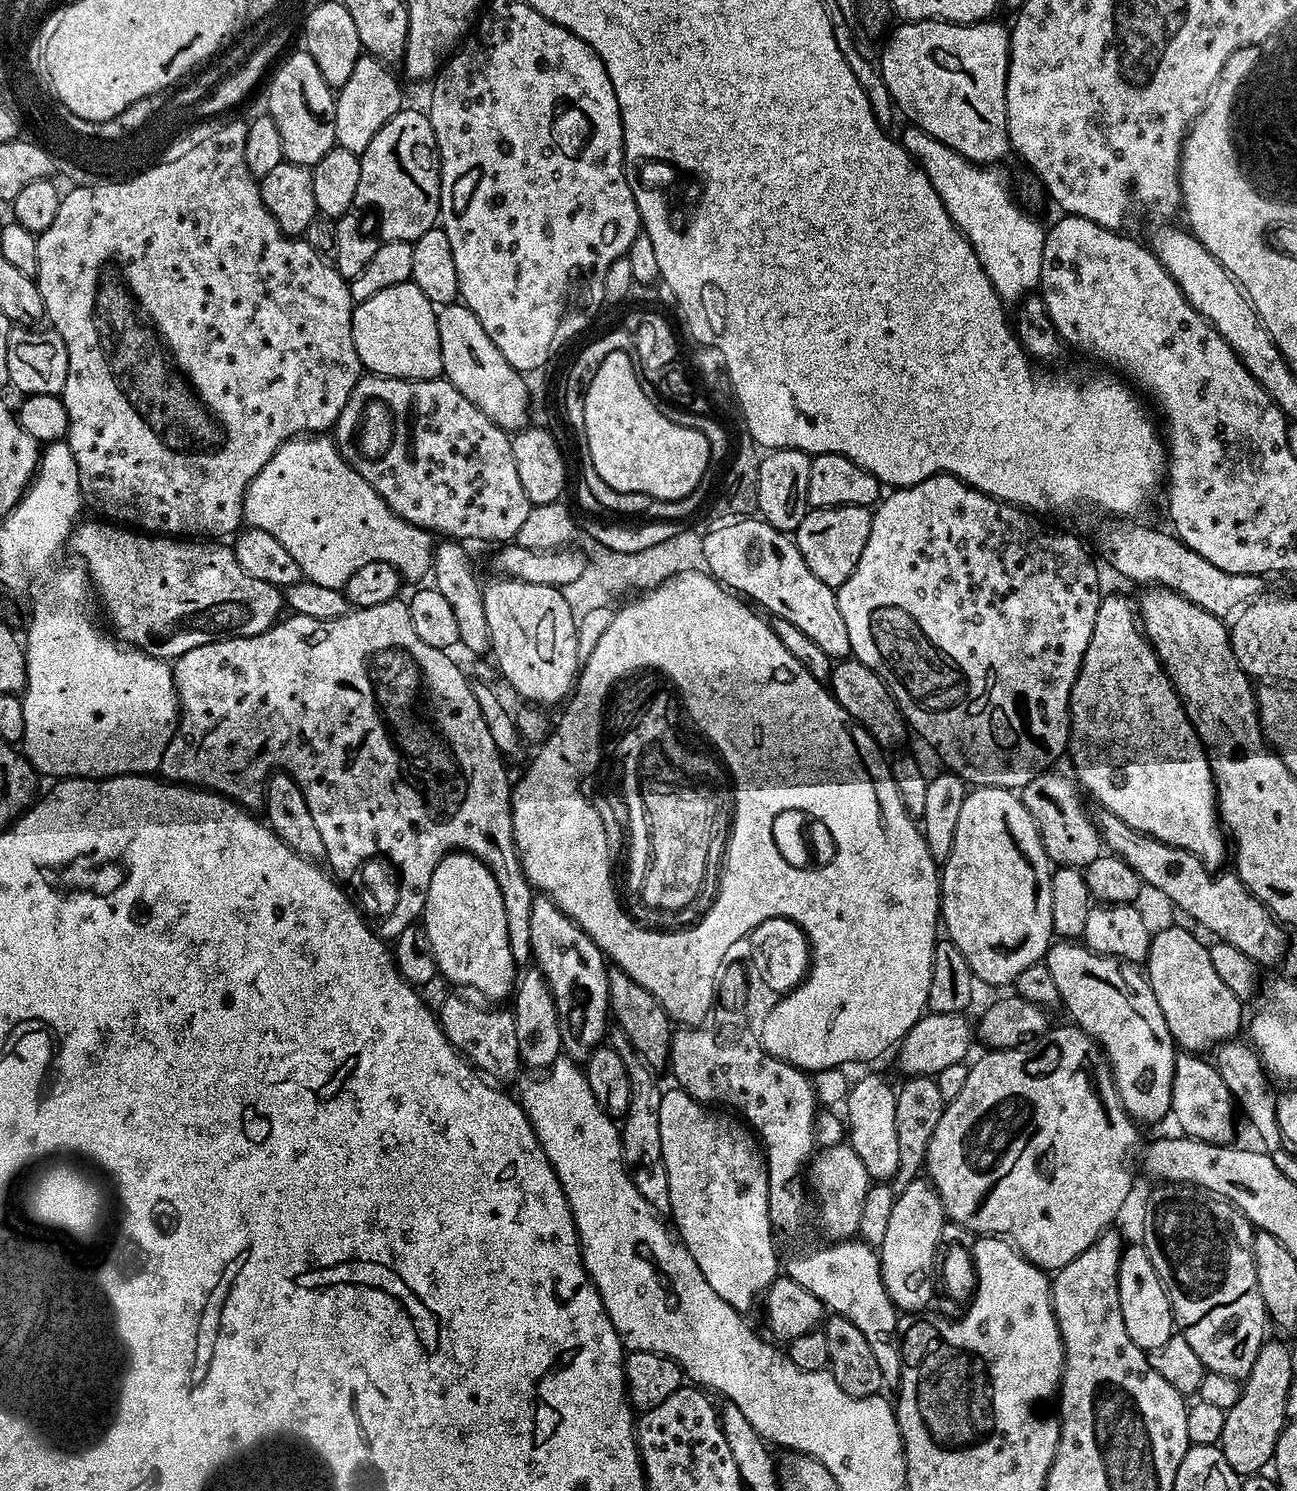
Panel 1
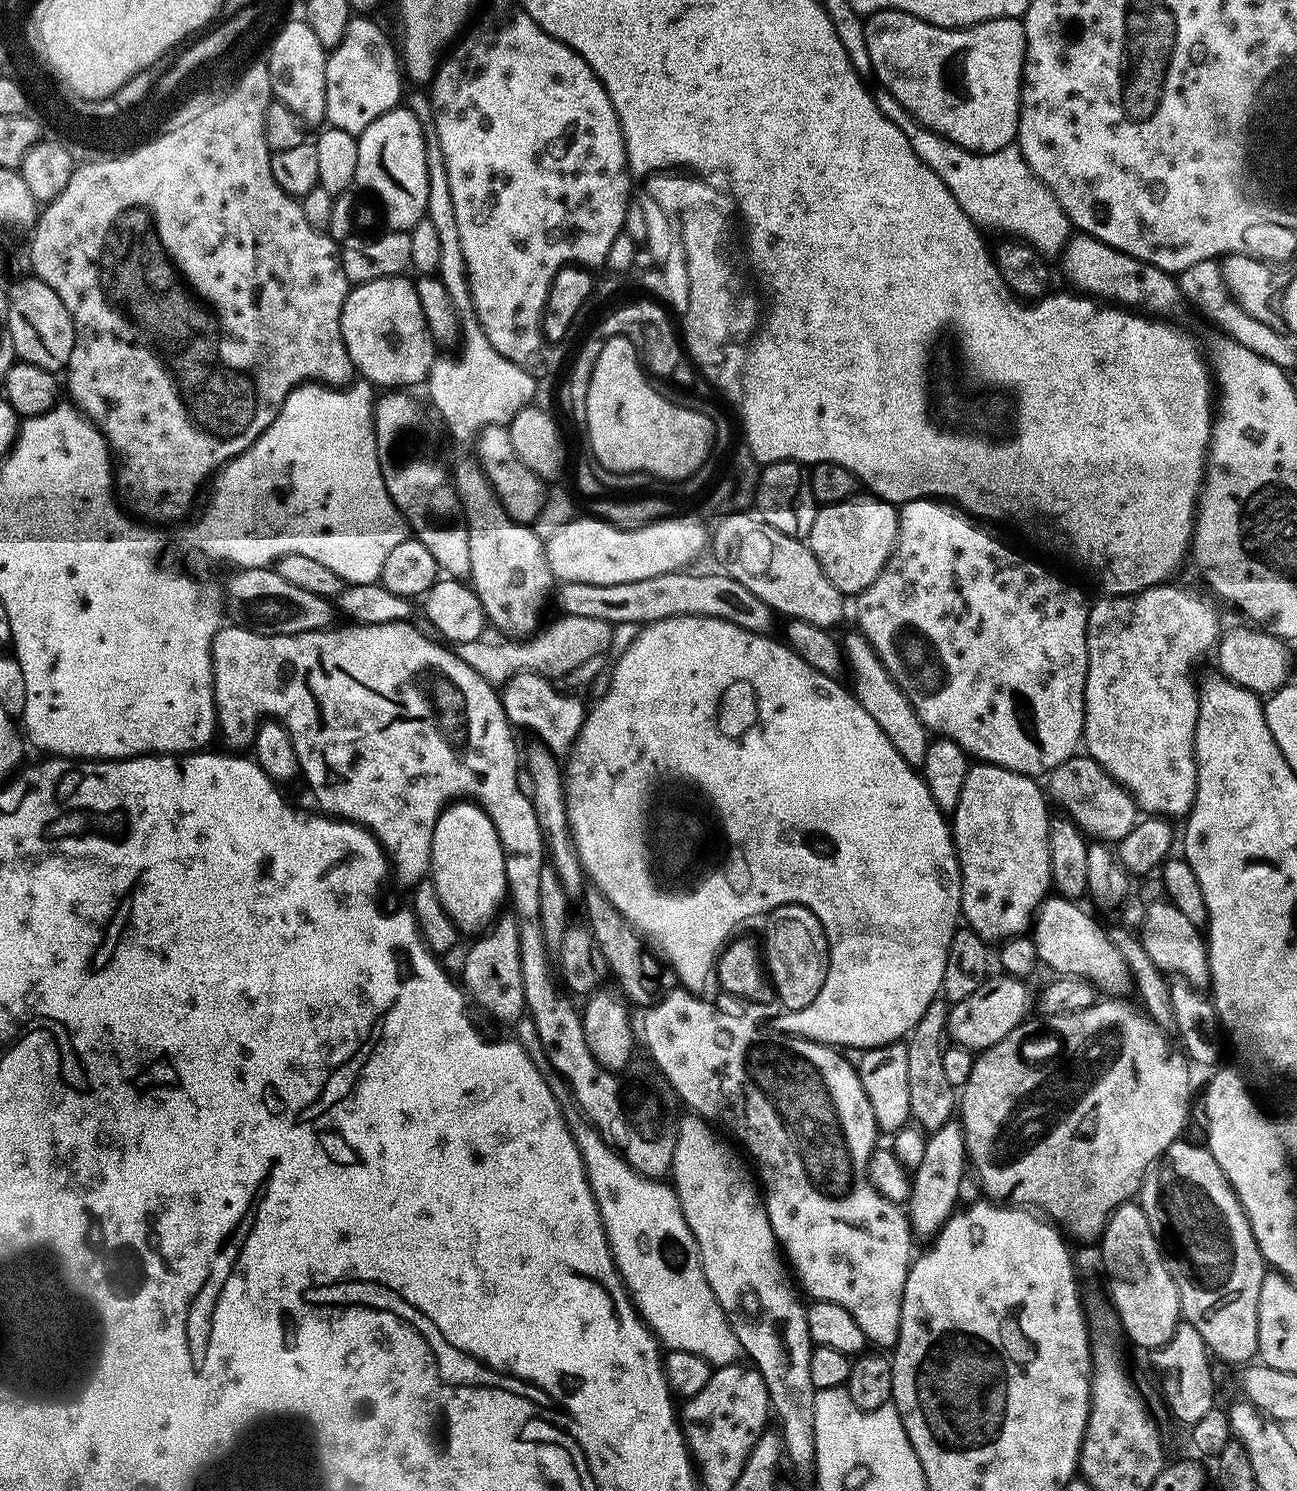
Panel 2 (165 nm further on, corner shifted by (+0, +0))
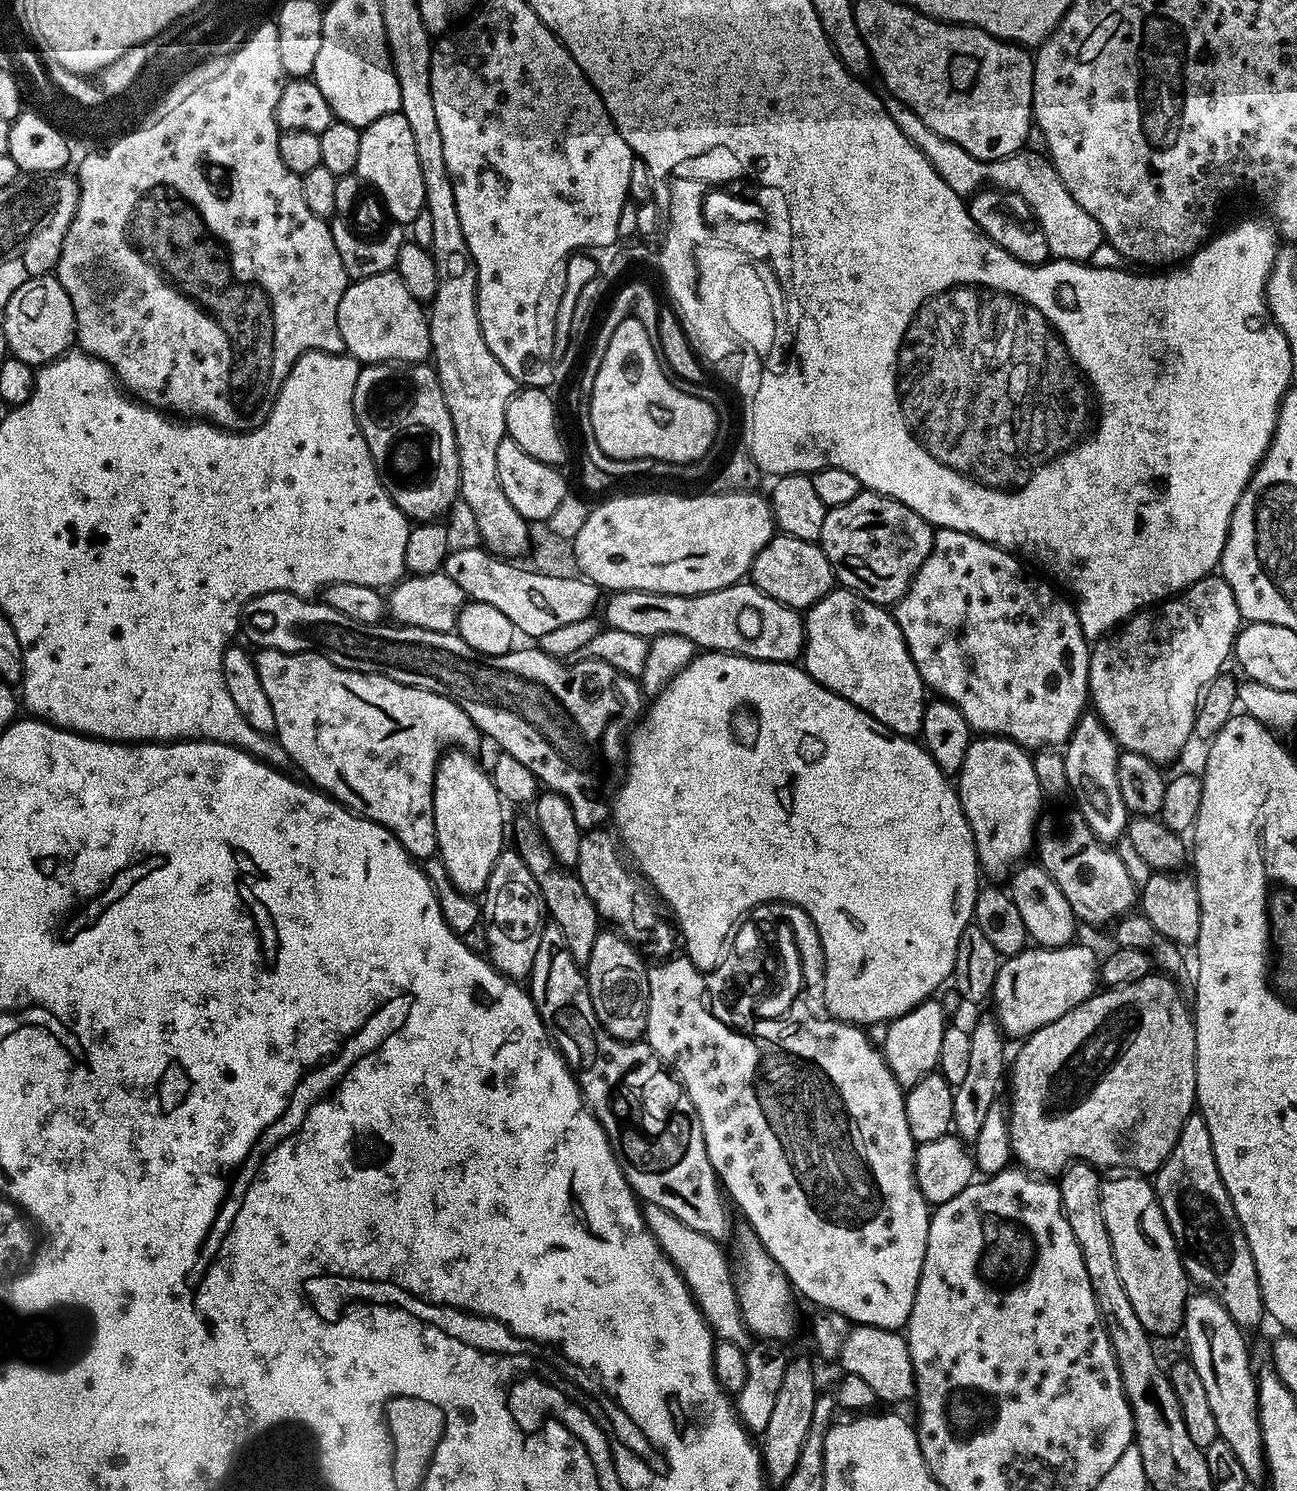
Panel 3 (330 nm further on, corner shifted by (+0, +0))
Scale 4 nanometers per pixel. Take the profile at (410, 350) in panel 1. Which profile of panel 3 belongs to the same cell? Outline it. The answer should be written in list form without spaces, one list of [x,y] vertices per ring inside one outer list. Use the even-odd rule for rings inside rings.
[[[393,270],[386,274],[374,274],[374,278],[353,280],[342,294],[342,302],[338,302],[338,330],[342,334],[342,342],[347,355],[366,364],[418,364],[427,361],[434,349],[430,342],[428,316],[422,309],[421,301],[415,300],[406,290],[406,282],[402,282],[399,272]]]

